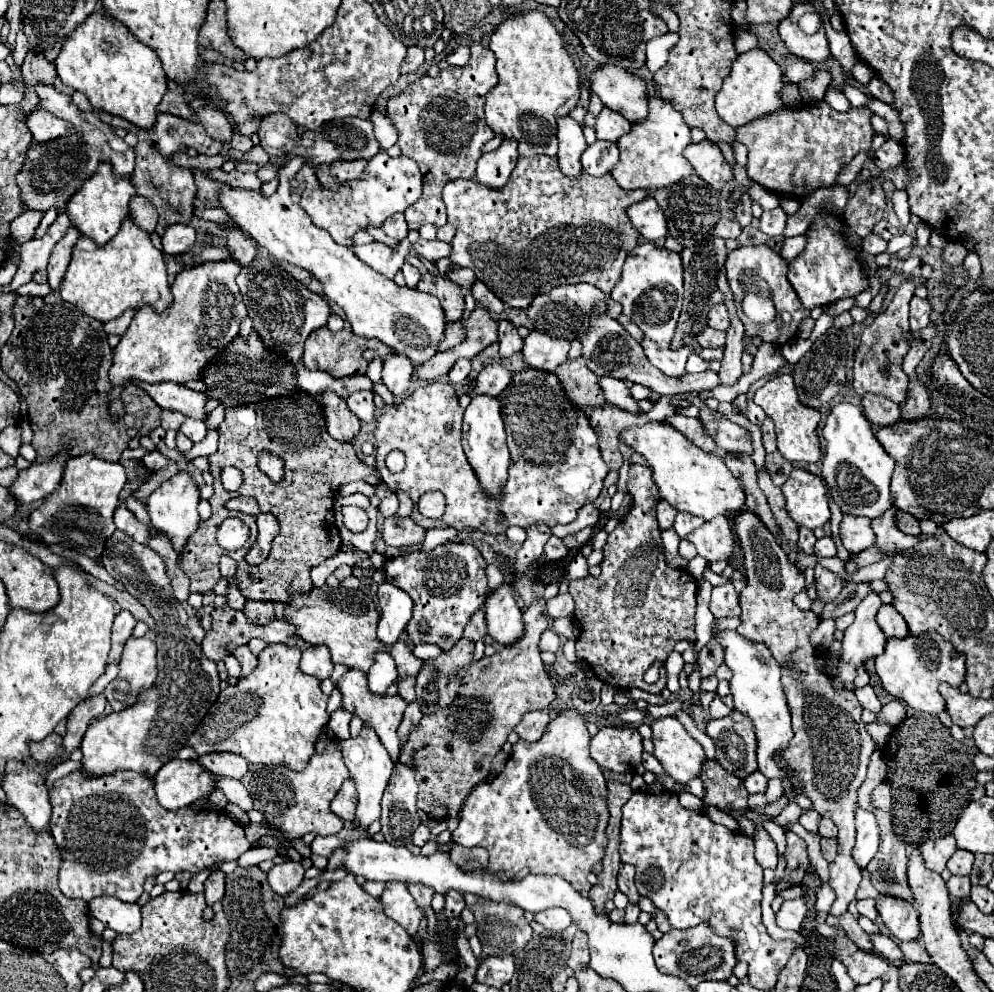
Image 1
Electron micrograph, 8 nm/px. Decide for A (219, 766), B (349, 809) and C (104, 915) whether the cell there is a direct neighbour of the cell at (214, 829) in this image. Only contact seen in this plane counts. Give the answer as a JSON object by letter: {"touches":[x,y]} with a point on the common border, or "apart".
{"A":"apart","B":"apart","C":{"touches":[112,896]}}

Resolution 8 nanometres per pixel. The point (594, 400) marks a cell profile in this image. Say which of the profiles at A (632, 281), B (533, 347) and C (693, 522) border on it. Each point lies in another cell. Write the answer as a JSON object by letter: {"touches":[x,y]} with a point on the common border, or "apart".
{"A":"apart","B":{"touches":[560,365]},"C":"apart"}

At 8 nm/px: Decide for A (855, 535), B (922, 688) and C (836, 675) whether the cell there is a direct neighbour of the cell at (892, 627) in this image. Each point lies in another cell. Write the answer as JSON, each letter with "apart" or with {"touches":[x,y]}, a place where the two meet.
{"A":"apart","B":{"touches":[898,636]},"C":{"touches":[877,623]}}

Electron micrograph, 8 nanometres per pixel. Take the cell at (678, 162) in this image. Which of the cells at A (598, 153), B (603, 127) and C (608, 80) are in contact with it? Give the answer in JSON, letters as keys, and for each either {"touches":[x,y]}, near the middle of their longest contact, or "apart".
{"A":{"touches":[618,156]},"B":{"touches":[624,133]},"C":{"touches":[647,112]}}

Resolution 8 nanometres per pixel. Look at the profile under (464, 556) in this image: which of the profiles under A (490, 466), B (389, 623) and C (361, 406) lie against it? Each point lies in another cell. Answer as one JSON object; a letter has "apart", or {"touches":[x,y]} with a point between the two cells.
{"A":"apart","B":{"touches":[408,596]},"C":"apart"}

